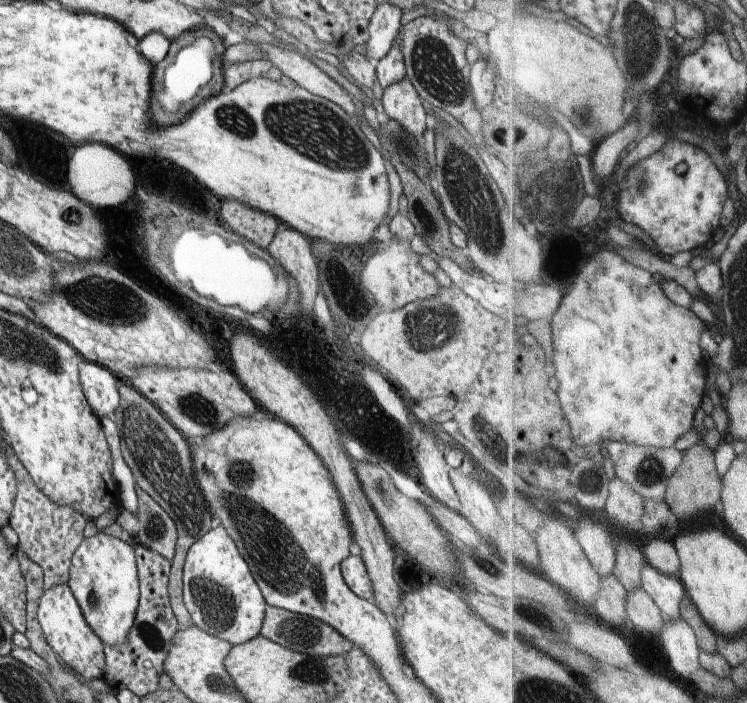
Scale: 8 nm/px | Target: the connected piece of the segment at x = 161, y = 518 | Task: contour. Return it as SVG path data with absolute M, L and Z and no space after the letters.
M135 486L138 496L138 532L134 537L135 541L142 544L151 551L157 552L160 556L172 562L175 555L177 543L177 528L170 515L152 498L146 494L140 486Z

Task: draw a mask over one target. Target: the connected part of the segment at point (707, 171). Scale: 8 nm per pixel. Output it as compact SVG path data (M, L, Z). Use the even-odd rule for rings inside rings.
M680 138L668 141L662 150L652 154L650 158L636 162L636 166L628 172L626 180L621 180L620 188L618 209L621 218L646 231L656 242L652 249L659 255L669 258L680 252L692 251L698 247L704 248L713 243L716 232L722 226L726 202L730 200L730 184L724 172L714 162L714 158L700 146Z

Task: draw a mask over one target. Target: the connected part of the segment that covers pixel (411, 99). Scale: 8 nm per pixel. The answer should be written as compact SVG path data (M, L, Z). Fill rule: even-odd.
M407 76L386 86L381 100L386 111L385 117L396 120L414 138L422 136L429 125L429 118L418 92Z

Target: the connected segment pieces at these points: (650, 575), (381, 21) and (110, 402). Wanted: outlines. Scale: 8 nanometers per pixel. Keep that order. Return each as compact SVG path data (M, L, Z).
M649 562L648 566L644 568L643 586L654 596L656 602L669 617L680 618L683 616L682 604L684 604L689 590L680 576L666 574Z
M379 3L376 12L370 19L368 30L370 38L366 44L365 58L376 65L383 56L388 54L392 42L398 36L401 27L400 18L403 14L401 6L398 4Z
M85 359L80 360L79 377L84 396L94 414L99 418L115 417L120 406L117 384L121 378L107 368Z

